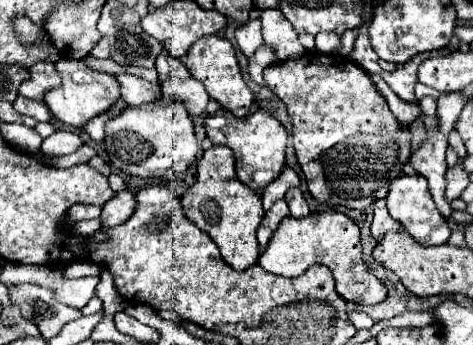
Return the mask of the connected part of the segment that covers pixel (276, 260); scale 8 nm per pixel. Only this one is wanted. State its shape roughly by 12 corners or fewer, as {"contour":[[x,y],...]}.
{"contour":[[335,210],[287,216],[259,264],[333,272],[337,294],[375,306],[387,288],[361,260],[357,224]]}

